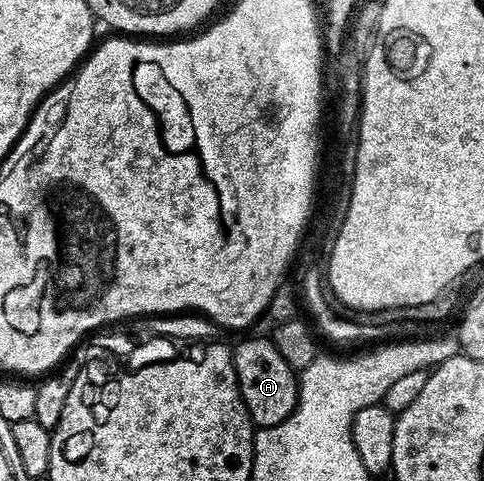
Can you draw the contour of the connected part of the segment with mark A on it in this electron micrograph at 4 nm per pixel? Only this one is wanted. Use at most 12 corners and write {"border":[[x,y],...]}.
{"border":[[274,342],[233,346],[239,394],[256,427],[295,411],[297,374]]}

